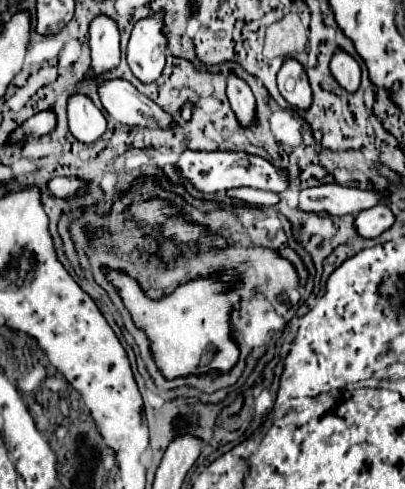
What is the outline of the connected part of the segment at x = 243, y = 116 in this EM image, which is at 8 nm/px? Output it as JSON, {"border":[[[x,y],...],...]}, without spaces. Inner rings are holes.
{"border":[[[230,72],[228,82],[226,82],[226,94],[228,94],[232,110],[236,112],[238,122],[242,126],[252,126],[256,108],[254,108],[254,96],[252,96],[250,86],[240,76]]]}

